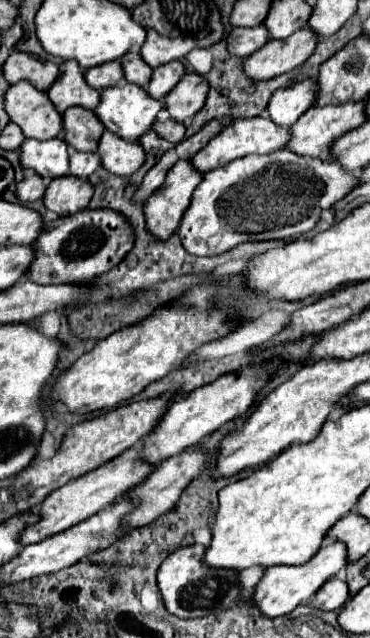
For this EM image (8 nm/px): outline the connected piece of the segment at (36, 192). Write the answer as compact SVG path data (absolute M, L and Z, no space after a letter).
M26 174L18 184L16 184L16 196L20 198L20 202L34 202L38 198L42 198L46 192L46 182L42 176L38 174Z

